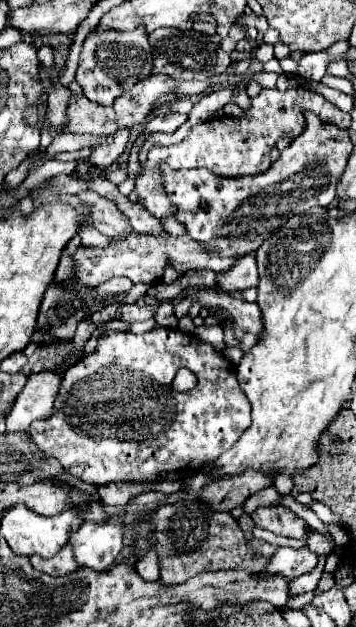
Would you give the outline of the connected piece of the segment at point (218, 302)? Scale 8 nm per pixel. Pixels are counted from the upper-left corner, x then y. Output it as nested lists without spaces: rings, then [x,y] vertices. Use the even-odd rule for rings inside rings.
[[[197,287],[197,289],[191,289],[189,295],[183,297],[183,299],[175,305],[175,315],[177,315],[177,317],[183,317],[193,303],[201,303],[205,309],[211,311],[213,317],[217,317],[217,319],[221,321],[223,327],[227,327],[227,331],[225,331],[225,345],[227,345],[227,347],[239,347],[239,349],[245,353],[245,351],[249,351],[253,345],[259,343],[261,331],[263,331],[263,315],[261,315],[261,309],[259,309],[257,303],[247,303],[247,301],[241,299],[239,295],[221,291],[221,289],[217,289],[217,287]]]

